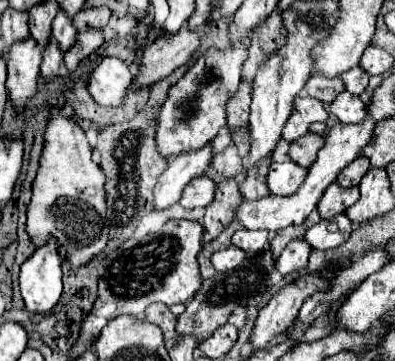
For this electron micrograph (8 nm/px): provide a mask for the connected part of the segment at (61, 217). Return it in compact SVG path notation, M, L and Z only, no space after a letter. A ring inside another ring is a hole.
M61 110L49 114L43 138L41 168L37 182L33 180L33 198L27 206L27 234L35 246L43 246L55 236L71 266L83 266L99 254L109 240L109 230L103 220L105 176L91 158L91 146L83 128L73 118L65 118Z

